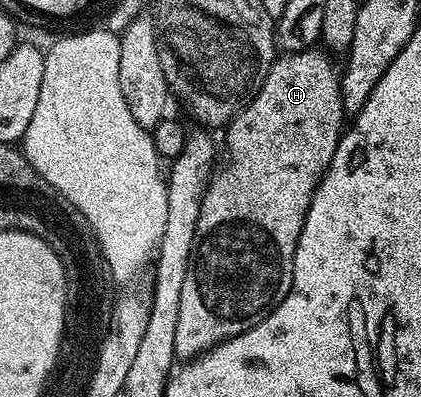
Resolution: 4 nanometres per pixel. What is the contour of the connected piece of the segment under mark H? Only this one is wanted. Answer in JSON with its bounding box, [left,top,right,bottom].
[175,47,347,362]

